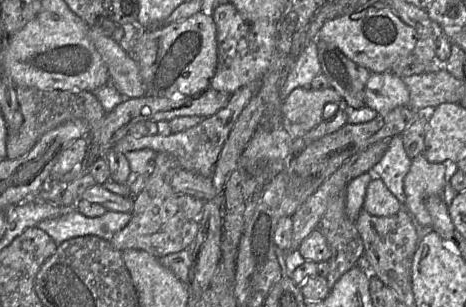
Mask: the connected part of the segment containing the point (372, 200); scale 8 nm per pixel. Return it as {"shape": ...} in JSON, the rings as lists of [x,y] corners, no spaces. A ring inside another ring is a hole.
{"shape":[[[374,176],[367,186],[362,209],[373,216],[387,217],[396,214],[403,207],[382,179]]]}

